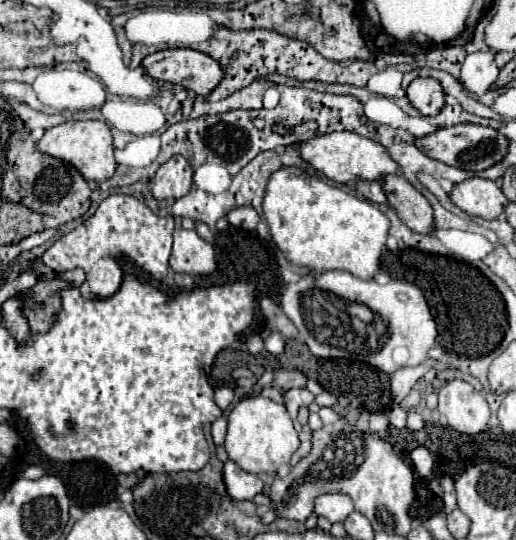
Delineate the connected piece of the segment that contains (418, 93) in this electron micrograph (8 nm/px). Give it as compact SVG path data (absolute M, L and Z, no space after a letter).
M415 78L407 88L407 98L423 116L437 116L445 104L443 86L435 78Z

